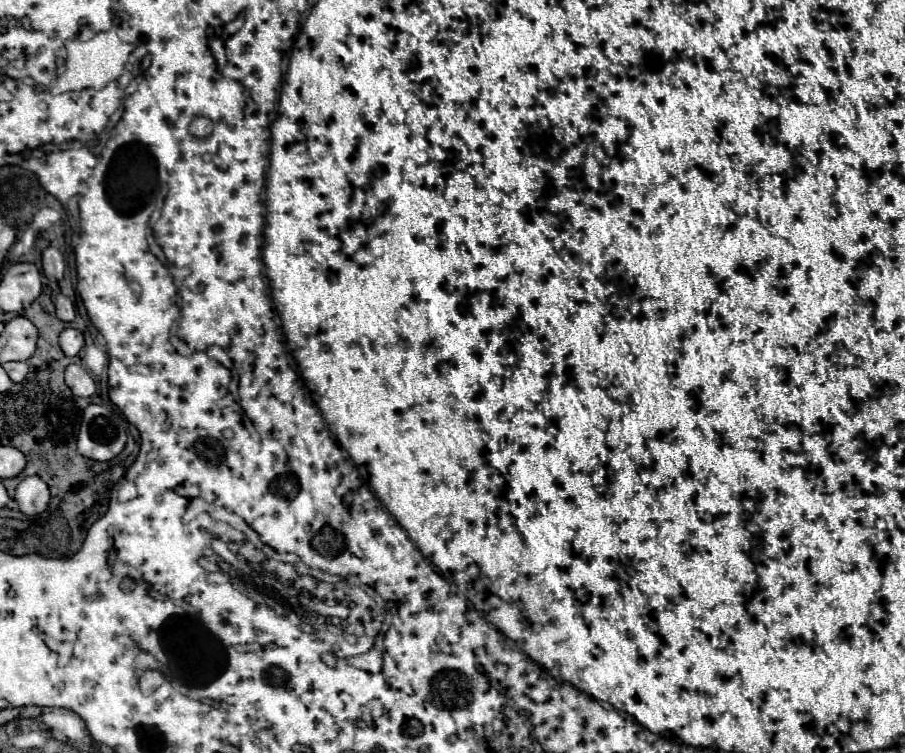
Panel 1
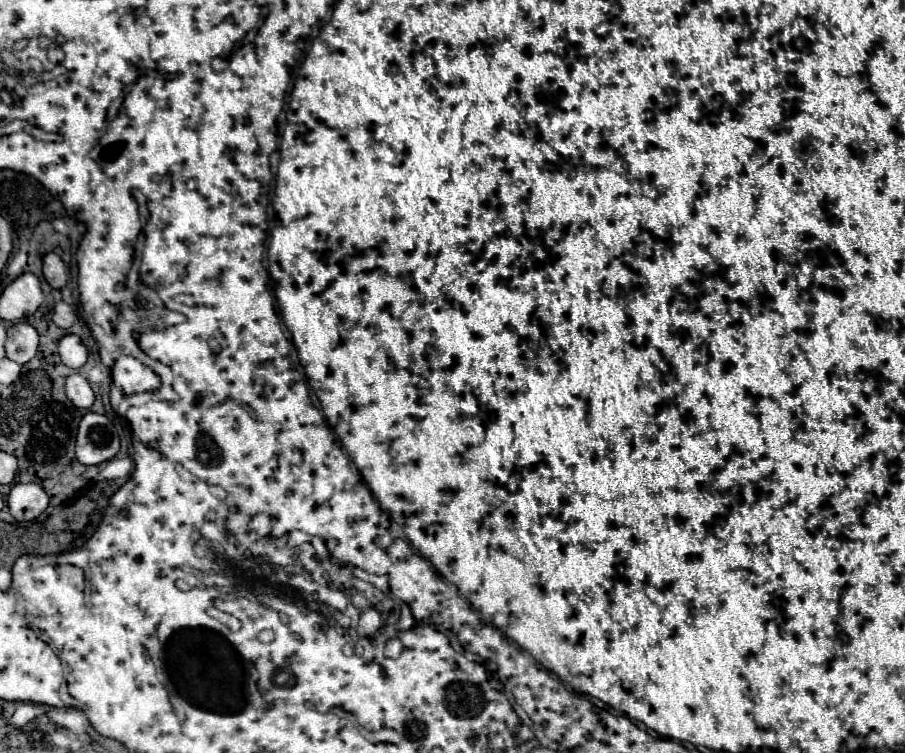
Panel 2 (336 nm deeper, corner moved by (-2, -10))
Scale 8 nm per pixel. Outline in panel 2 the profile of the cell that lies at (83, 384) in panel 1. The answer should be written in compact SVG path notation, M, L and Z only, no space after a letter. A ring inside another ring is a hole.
M72 374L66 380L66 396L78 408L90 408L94 404L94 392L92 392L88 380L80 374Z

